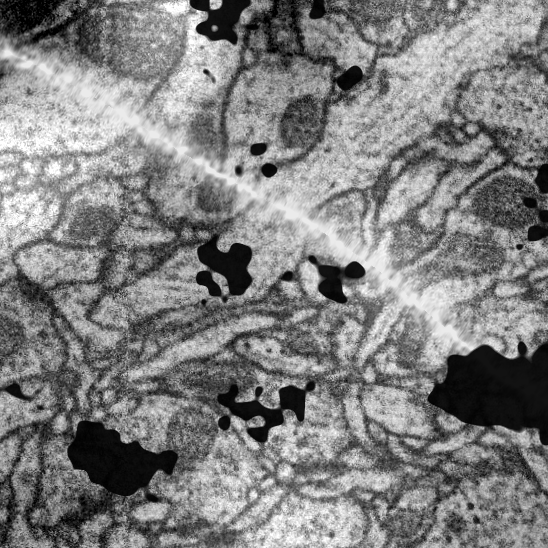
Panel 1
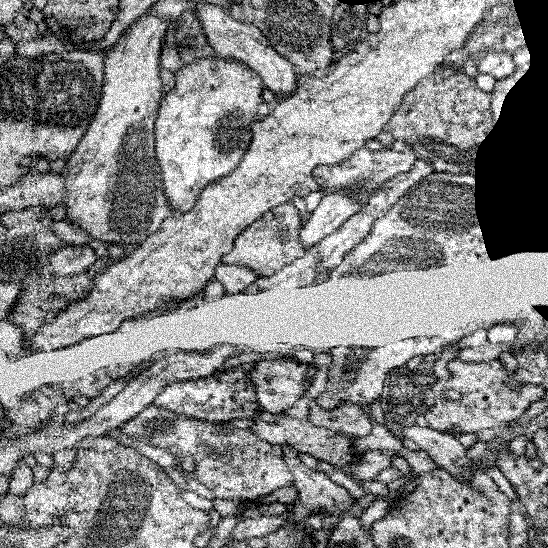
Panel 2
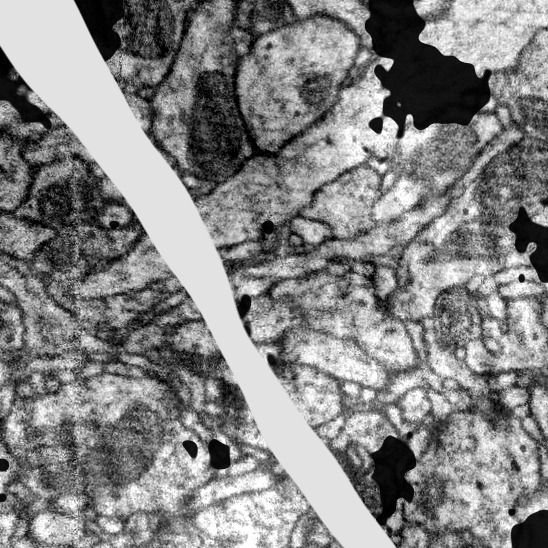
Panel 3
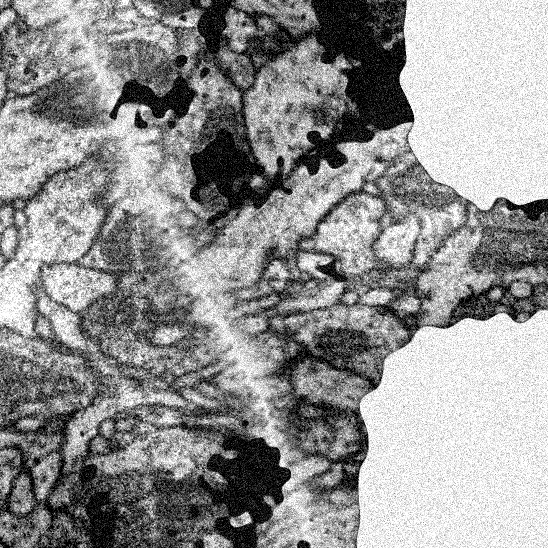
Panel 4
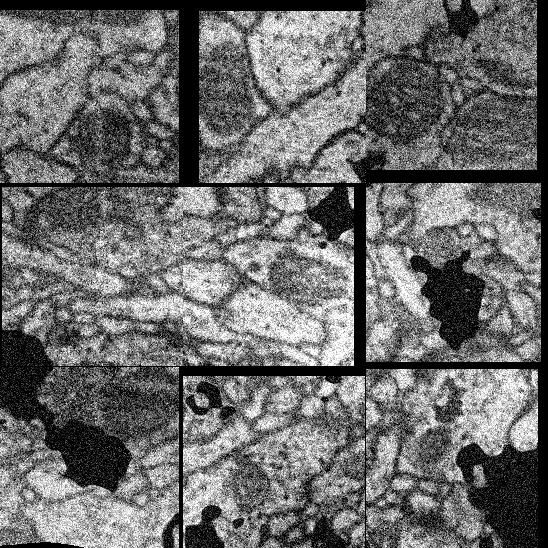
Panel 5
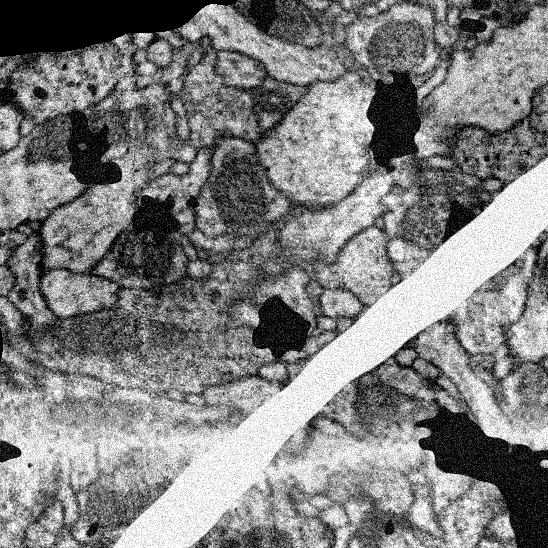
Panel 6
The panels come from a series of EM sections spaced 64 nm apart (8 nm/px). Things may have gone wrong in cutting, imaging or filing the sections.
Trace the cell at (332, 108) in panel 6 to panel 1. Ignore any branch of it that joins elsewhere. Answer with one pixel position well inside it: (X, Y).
(276, 110)

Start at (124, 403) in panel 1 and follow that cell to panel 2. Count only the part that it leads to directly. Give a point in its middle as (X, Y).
(64, 461)

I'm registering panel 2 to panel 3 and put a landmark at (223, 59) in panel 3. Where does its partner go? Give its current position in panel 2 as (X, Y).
(145, 100)

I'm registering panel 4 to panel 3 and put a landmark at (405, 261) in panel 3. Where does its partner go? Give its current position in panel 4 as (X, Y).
(416, 286)

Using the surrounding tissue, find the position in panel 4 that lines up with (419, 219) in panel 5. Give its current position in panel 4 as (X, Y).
(451, 281)

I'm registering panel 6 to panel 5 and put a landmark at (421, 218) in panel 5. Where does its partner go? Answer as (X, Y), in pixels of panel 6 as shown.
(507, 361)

